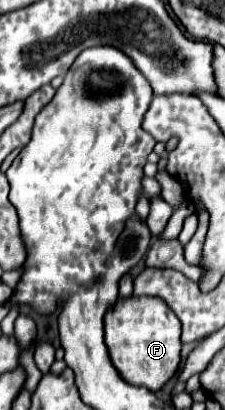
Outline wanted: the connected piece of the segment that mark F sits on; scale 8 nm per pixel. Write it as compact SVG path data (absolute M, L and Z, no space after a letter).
M119 297L105 315L105 345L121 377L139 387L159 391L177 371L181 359L181 325L159 297Z

